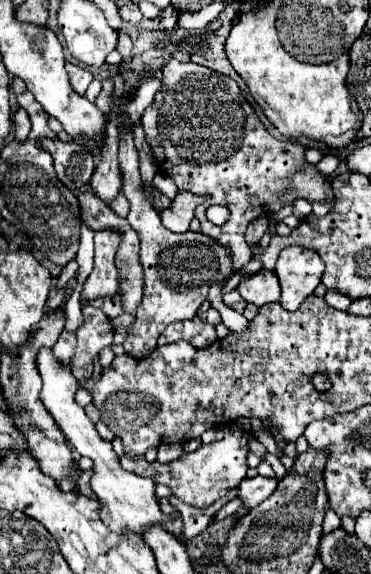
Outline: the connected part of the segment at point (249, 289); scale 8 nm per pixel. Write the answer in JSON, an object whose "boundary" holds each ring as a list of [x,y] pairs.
{"boundary":[[[262,271],[252,275],[250,279],[242,281],[238,285],[238,293],[248,301],[254,303],[256,307],[268,305],[278,301],[280,297],[280,285],[278,285],[278,277],[274,271]]]}

